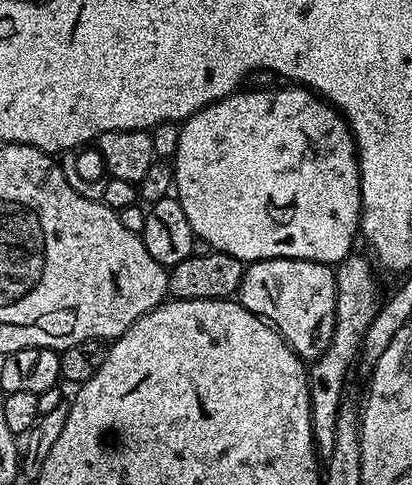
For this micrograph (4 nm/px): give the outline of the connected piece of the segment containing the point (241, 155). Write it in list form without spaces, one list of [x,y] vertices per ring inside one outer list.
[[[280,85],[277,91],[237,90],[209,107],[204,107],[180,123],[178,149],[174,156],[174,195],[190,221],[193,236],[206,241],[214,251],[221,251],[245,261],[258,259],[305,259],[315,263],[339,265],[353,254],[352,242],[358,239],[360,226],[360,166],[356,160],[356,143],[343,115],[314,91],[299,85]]]

